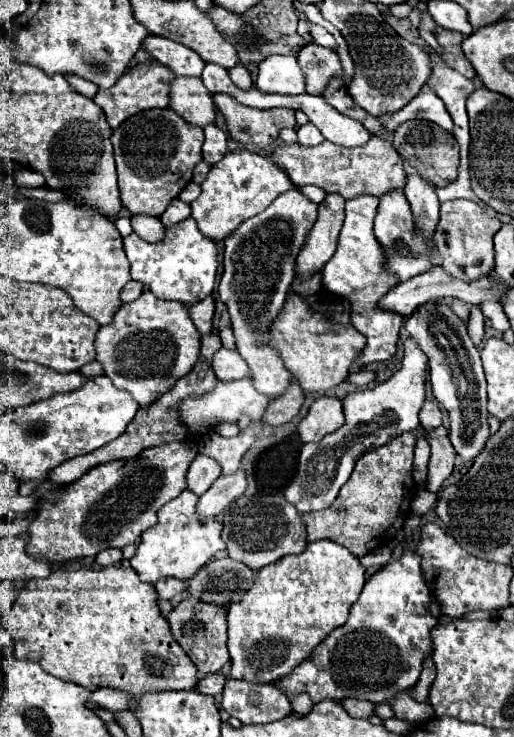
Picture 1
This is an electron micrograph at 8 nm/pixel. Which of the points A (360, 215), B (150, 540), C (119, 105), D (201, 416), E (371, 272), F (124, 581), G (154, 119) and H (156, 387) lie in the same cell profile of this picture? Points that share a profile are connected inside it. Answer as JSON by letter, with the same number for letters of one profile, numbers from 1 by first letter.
{"A":1,"B":2,"C":3,"D":4,"E":1,"F":5,"G":6,"H":7}

